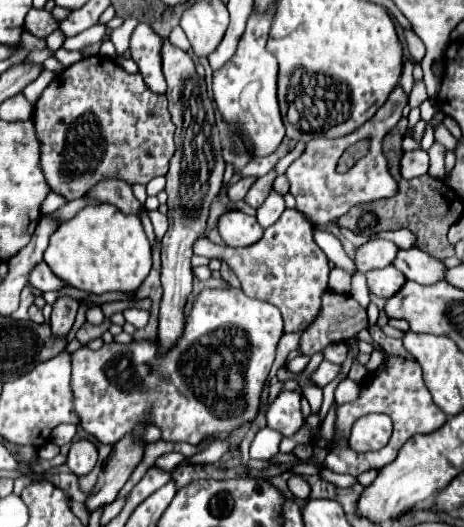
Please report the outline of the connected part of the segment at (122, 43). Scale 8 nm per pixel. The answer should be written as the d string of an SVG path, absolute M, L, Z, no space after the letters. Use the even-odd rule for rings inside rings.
M129 18L123 22L123 26L119 26L117 30L111 32L111 42L115 46L115 52L117 52L117 58L123 58L123 54L129 50L129 38L131 38L131 32L135 30L139 22Z

